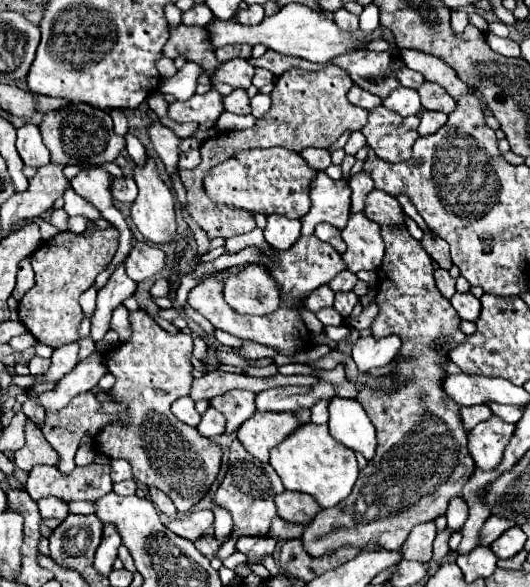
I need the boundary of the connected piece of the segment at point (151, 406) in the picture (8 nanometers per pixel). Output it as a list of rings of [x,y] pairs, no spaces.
[[[144,311],[130,313],[130,323],[132,339],[116,345],[114,351],[108,351],[108,367],[116,377],[110,395],[128,407],[130,425],[108,425],[96,437],[94,447],[110,459],[126,459],[136,481],[146,487],[162,489],[174,501],[176,509],[186,513],[208,493],[222,461],[220,445],[202,437],[198,429],[178,421],[170,411],[170,405],[178,397],[188,395],[192,385],[192,363],[188,357],[192,353],[192,337],[184,333],[170,335]]]

